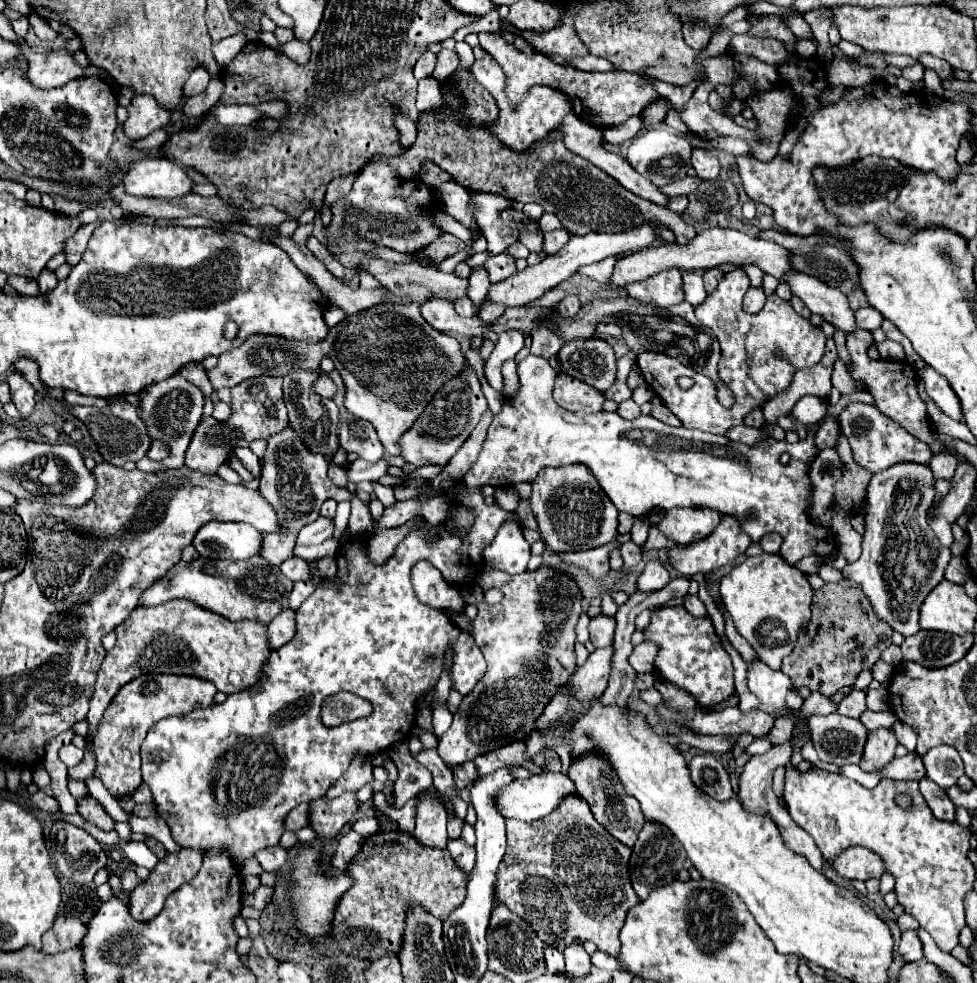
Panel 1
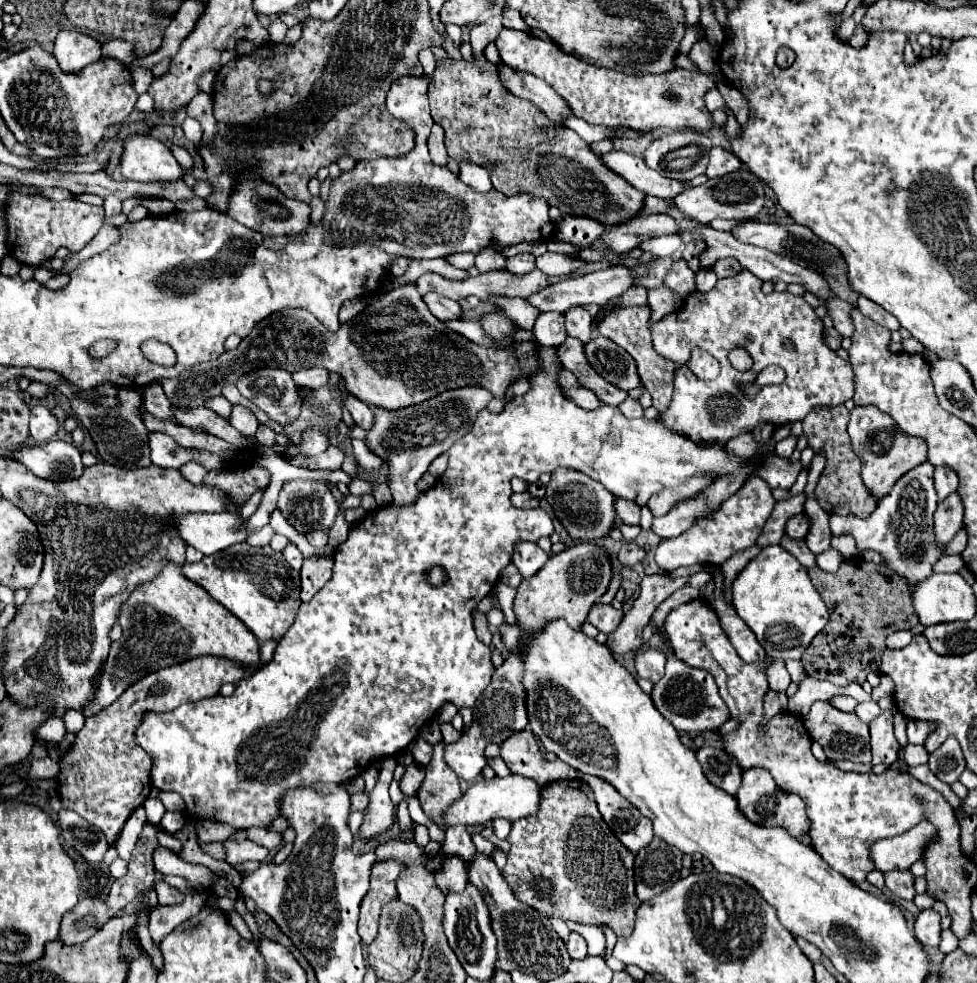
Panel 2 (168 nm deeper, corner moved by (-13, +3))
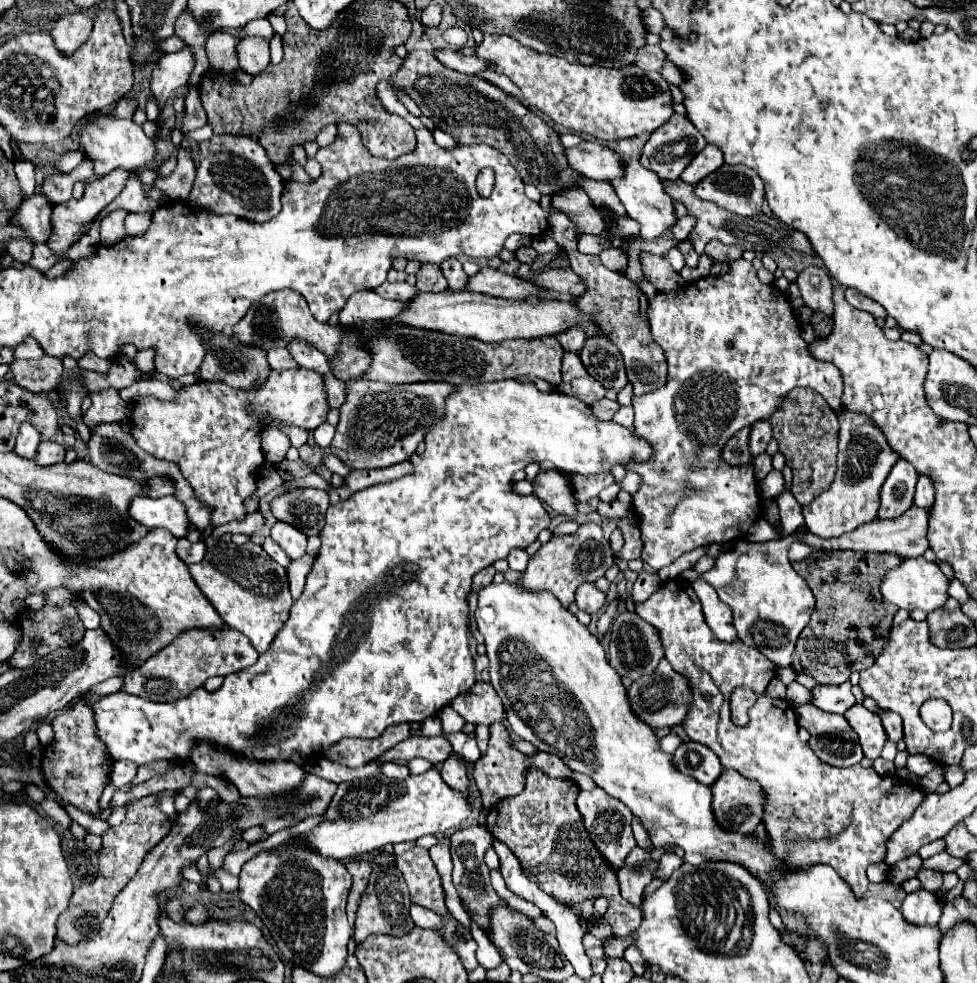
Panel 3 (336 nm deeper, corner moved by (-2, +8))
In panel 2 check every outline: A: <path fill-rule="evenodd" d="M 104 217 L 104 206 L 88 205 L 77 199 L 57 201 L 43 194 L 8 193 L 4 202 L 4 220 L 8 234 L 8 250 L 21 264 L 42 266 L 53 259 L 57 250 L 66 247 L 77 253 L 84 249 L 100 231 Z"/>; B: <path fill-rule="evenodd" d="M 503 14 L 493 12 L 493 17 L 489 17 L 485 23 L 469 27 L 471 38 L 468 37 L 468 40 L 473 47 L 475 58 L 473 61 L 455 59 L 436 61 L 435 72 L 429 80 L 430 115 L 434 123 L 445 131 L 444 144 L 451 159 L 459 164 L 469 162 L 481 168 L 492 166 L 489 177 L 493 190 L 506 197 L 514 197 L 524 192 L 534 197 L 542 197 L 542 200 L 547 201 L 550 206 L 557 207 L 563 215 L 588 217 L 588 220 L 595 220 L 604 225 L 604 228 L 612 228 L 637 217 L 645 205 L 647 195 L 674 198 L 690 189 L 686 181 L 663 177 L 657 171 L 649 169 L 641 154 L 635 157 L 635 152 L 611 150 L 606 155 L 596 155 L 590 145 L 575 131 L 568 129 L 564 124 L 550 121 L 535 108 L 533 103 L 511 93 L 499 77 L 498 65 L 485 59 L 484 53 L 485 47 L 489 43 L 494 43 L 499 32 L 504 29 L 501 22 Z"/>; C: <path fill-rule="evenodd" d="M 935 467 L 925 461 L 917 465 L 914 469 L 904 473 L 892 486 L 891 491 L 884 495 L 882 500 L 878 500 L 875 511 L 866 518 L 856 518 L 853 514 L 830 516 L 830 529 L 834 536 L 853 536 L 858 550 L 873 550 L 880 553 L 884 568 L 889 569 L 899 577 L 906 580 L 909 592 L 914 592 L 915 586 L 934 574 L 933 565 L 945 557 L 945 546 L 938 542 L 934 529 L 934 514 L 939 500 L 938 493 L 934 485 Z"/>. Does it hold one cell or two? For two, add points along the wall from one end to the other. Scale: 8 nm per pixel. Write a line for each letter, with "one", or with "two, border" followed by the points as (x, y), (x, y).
A: one
B: two, border (602, 156), (602, 162), (608, 168), (614, 170), (646, 195)
C: one

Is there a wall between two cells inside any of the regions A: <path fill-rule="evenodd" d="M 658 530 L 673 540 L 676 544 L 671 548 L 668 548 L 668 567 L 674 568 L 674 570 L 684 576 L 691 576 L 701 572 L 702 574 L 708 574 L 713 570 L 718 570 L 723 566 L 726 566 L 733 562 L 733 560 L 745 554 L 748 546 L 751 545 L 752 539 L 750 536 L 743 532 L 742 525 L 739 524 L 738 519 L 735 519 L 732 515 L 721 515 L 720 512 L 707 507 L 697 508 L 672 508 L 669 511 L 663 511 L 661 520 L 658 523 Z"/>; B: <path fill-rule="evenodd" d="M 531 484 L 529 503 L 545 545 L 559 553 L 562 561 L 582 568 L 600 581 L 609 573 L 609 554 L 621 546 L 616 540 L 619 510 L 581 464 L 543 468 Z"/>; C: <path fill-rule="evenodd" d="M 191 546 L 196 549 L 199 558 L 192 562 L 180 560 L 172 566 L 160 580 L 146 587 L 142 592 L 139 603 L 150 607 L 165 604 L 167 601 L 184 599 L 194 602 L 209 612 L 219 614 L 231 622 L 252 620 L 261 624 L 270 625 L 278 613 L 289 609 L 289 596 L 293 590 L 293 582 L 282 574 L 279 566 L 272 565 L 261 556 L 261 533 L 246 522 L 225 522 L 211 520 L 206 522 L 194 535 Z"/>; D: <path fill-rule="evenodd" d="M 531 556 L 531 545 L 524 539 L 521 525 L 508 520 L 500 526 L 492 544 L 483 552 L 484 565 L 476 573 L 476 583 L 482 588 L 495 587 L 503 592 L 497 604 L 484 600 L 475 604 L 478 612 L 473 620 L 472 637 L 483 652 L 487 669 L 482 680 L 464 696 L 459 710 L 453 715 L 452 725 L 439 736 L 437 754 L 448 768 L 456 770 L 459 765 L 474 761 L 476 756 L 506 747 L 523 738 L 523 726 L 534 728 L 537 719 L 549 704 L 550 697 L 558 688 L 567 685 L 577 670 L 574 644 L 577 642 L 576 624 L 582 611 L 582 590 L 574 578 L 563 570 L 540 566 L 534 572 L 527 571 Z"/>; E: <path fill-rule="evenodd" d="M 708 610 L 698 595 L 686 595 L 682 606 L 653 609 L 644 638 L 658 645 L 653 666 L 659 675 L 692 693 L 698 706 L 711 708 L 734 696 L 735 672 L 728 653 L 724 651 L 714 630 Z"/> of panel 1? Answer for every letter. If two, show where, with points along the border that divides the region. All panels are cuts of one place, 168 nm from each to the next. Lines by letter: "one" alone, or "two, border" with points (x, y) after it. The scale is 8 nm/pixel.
A: two, border (721, 515), (717, 526), (701, 539), (686, 544), (676, 544)
B: two, border (615, 539), (589, 549), (559, 553)
C: two, border (260, 555), (253, 555), (250, 558), (241, 560), (199, 556)
D: two, border (484, 565), (506, 571), (510, 574), (526, 571)
E: two, border (683, 605), (693, 615), (708, 618)

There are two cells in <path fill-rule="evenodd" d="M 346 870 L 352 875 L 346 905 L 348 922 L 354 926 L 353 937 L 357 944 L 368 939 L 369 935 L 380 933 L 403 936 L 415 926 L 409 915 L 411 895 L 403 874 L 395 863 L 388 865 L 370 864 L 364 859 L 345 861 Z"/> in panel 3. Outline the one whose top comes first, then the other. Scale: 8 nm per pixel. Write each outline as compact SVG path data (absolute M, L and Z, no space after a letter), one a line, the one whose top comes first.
M354 859L345 861L345 865L348 873L352 875L352 886L349 888L347 897L346 915L348 922L354 926L360 898L368 884L368 877L371 874L373 864L364 859Z
M374 863L356 912L353 937L357 944L367 940L369 935L384 933L402 937L405 933L410 932L415 926L409 915L410 905L411 895L408 891L408 885L406 885L404 876L398 871L395 863L388 865Z

